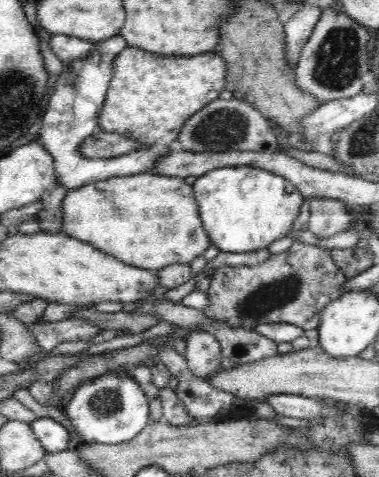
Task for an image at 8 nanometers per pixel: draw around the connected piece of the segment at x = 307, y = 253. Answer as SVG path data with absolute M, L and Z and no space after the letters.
M296 241L287 251L270 254L270 258L262 264L254 266L229 267L221 266L213 270L214 278L208 289L209 307L204 315L215 320L231 324L233 327L251 329L262 323L293 323L305 330L316 329L325 307L345 294L343 285L347 281L344 272L330 254L330 249Z

